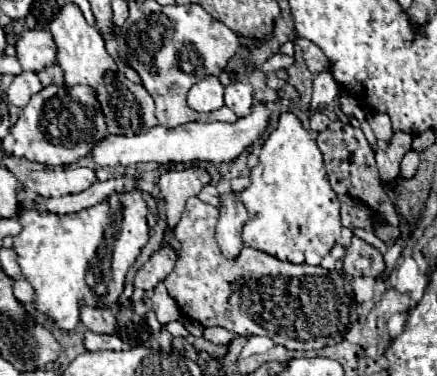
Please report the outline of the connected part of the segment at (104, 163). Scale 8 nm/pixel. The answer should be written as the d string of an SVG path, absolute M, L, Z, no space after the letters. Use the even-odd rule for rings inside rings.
M255 103L251 107L251 113L235 123L221 123L221 121L209 121L209 123L185 123L175 129L167 129L163 125L151 127L151 131L145 131L141 135L109 135L97 147L91 151L91 159L99 167L111 167L111 165L135 165L135 163L223 163L233 161L245 147L249 147L261 131L267 127L271 111L263 103Z

